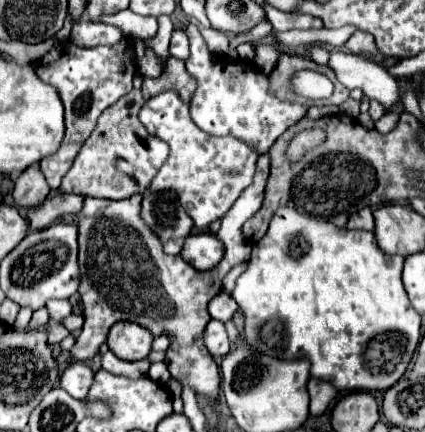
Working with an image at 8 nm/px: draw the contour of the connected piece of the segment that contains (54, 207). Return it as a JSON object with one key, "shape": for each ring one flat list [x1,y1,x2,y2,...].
{"shape":[[59,192,55,196,49,196,43,204,29,208,27,220,31,230,47,228,65,214,77,214,77,210,81,210,81,202,83,202,83,196,75,196,75,194]]}

